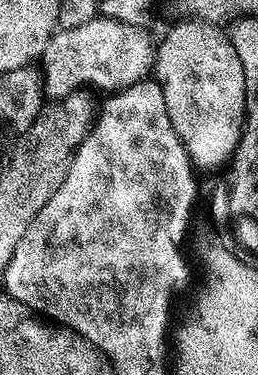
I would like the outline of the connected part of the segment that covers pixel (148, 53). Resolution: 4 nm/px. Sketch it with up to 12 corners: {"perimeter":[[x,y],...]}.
{"perimeter":[[97,17],[57,29],[42,56],[45,96],[86,83],[115,93],[149,78],[154,39]]}

